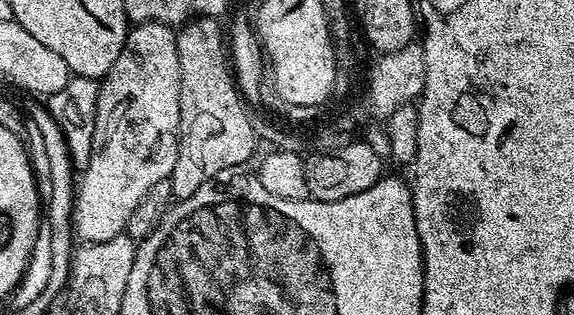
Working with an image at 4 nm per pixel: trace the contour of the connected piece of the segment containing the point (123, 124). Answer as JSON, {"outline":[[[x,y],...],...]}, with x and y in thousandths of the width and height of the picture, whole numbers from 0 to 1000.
{"outline":[[[275,67],[233,76],[218,108],[214,165],[207,187],[200,187],[193,225],[174,260],[174,276],[159,517],[152,517],[152,543],[139,565],[127,632],[127,737],[148,771],[179,771],[186,759],[213,749],[221,695],[228,695],[228,670],[235,670],[249,619],[256,619],[270,581],[300,565],[315,451],[315,203],[303,83]]]}

